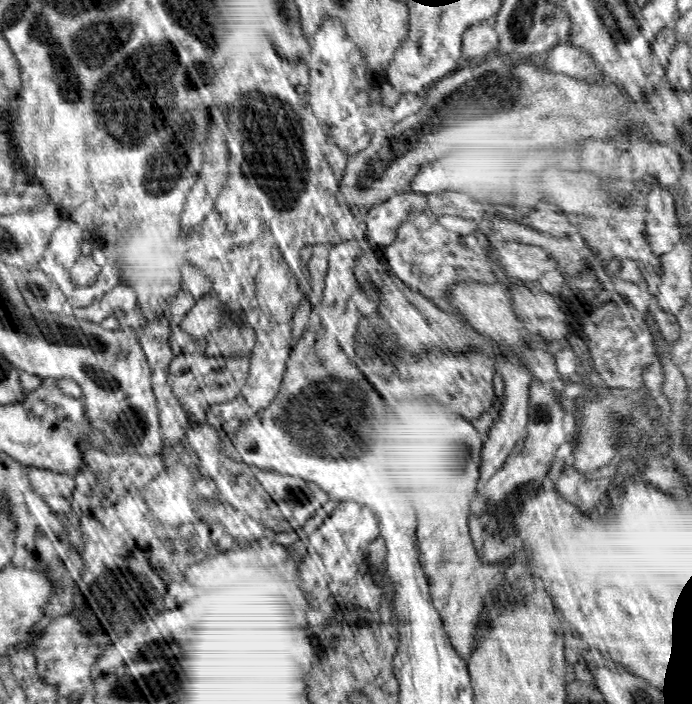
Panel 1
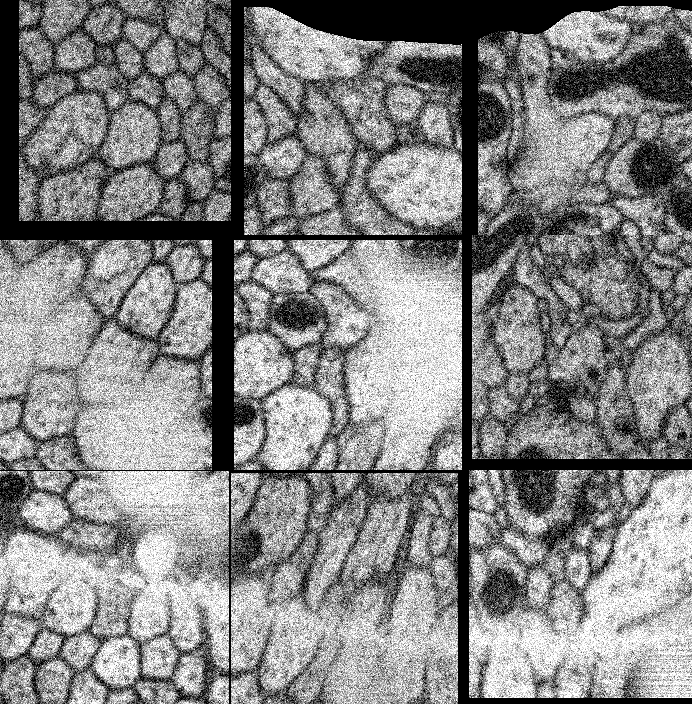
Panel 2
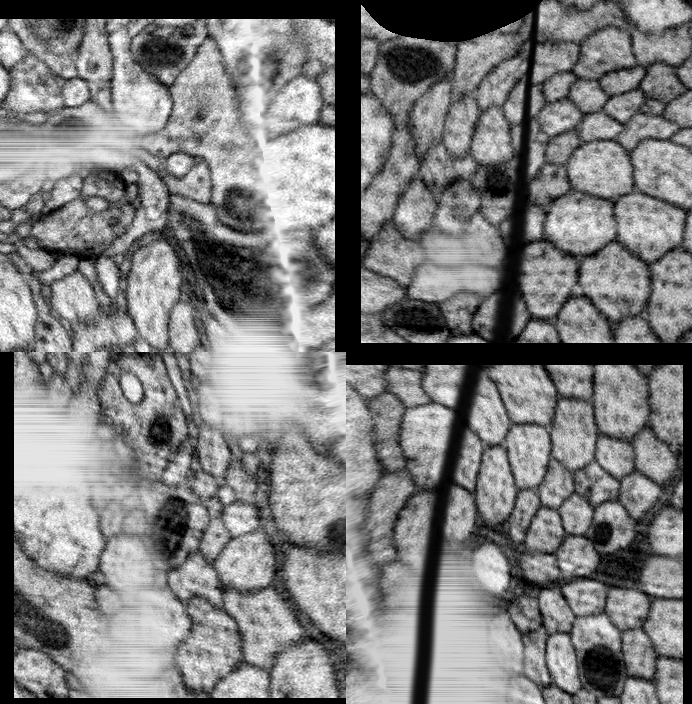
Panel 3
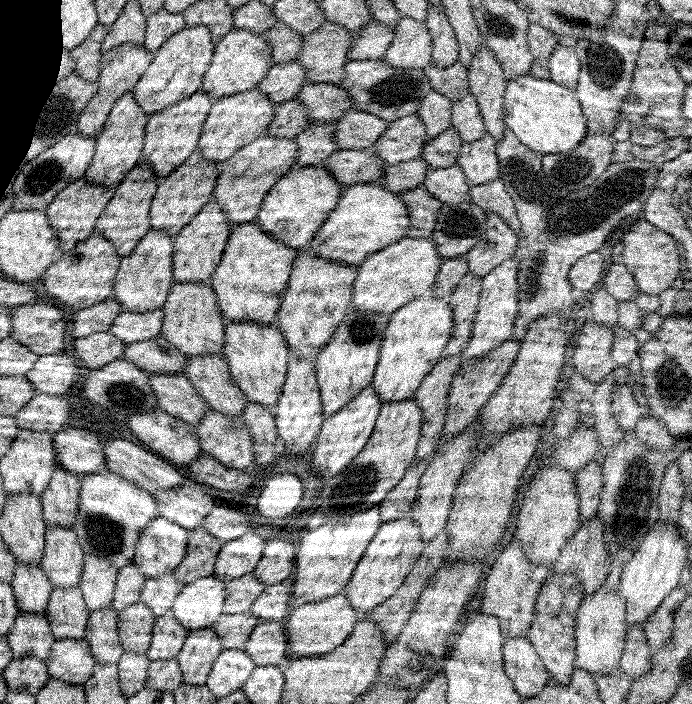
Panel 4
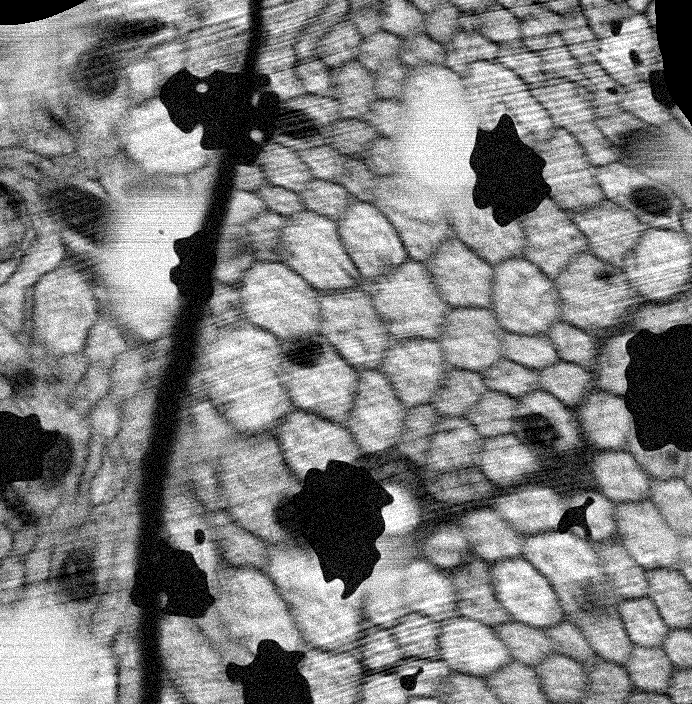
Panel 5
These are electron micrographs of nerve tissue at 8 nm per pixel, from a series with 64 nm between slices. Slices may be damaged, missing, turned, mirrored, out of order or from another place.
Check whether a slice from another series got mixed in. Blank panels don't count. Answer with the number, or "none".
1

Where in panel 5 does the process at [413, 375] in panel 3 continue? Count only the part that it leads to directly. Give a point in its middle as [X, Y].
[221, 297]

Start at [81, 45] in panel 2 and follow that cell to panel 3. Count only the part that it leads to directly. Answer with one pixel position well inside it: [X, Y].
[691, 112]

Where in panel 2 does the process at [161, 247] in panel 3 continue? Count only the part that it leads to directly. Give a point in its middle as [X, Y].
[518, 333]

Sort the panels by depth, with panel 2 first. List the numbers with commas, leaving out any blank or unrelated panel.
2, 5, 4, 3

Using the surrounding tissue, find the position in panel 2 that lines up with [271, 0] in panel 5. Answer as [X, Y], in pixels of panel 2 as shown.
[252, 60]

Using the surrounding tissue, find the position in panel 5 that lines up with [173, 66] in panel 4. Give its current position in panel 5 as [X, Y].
[514, 105]

